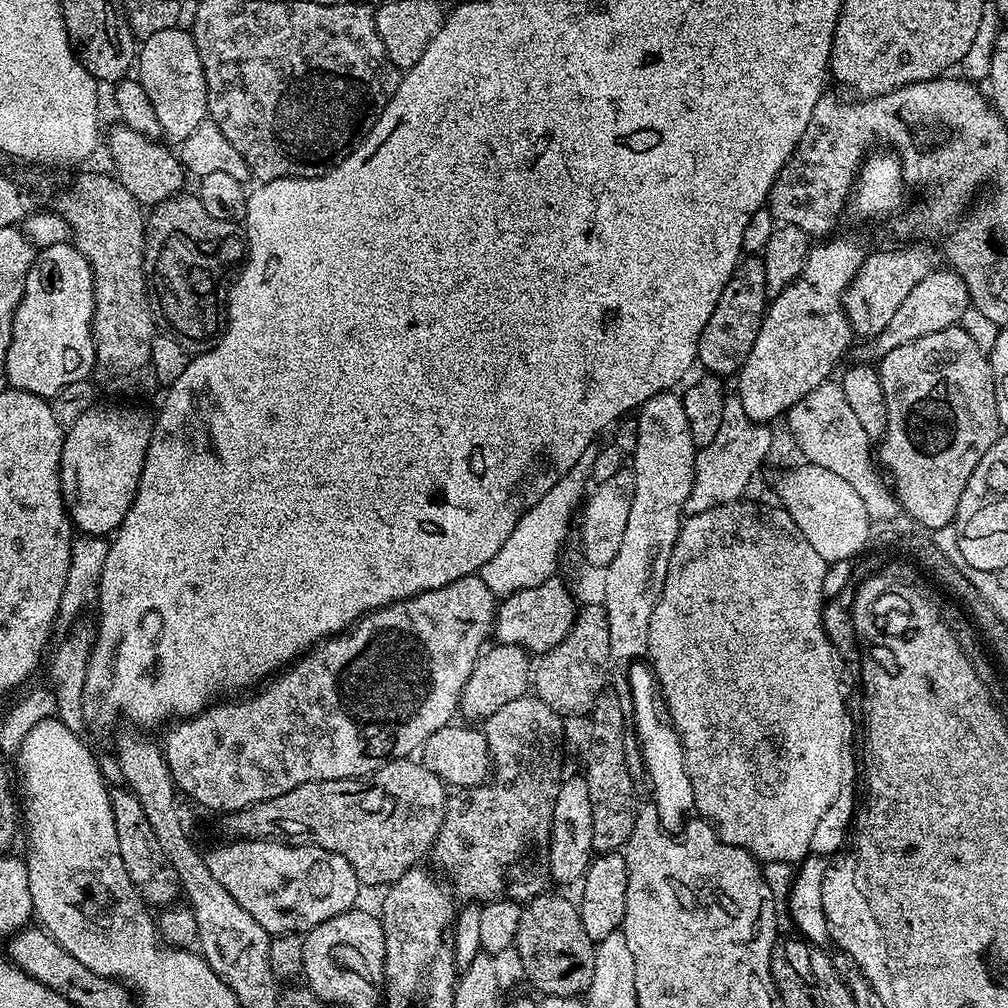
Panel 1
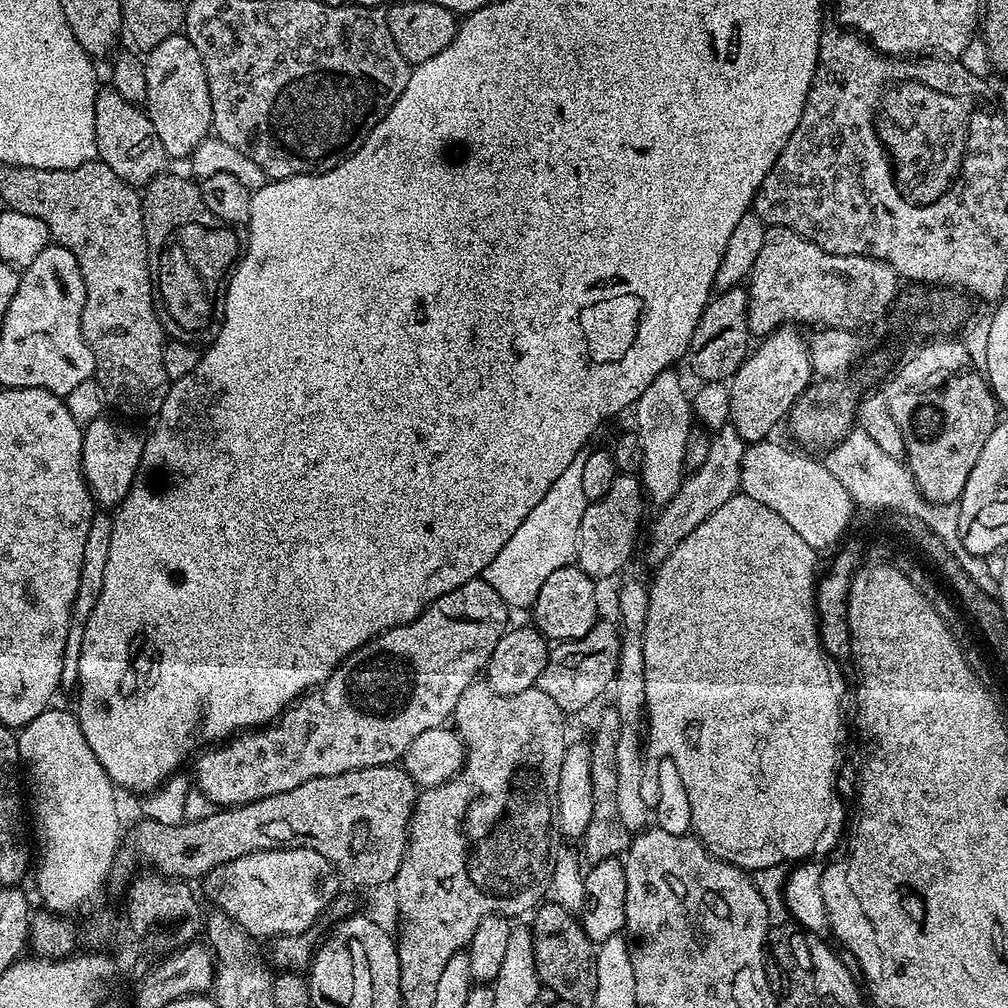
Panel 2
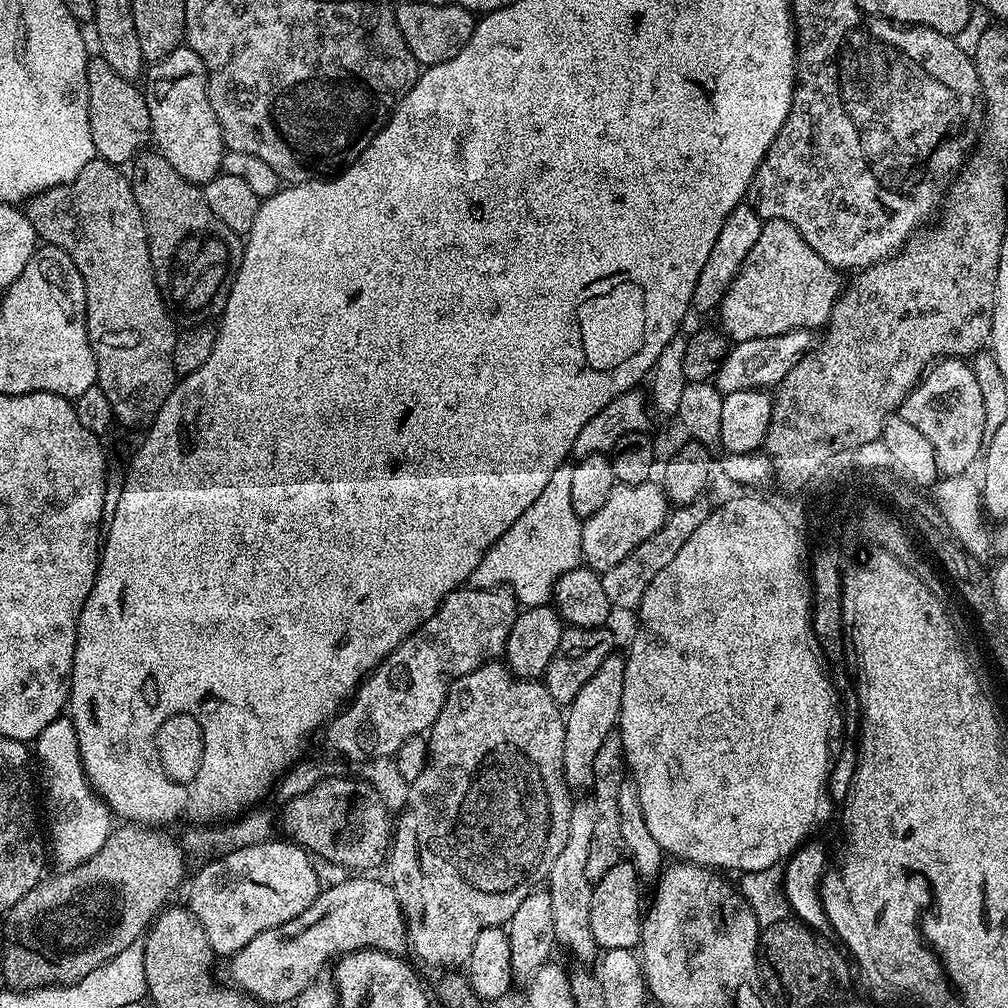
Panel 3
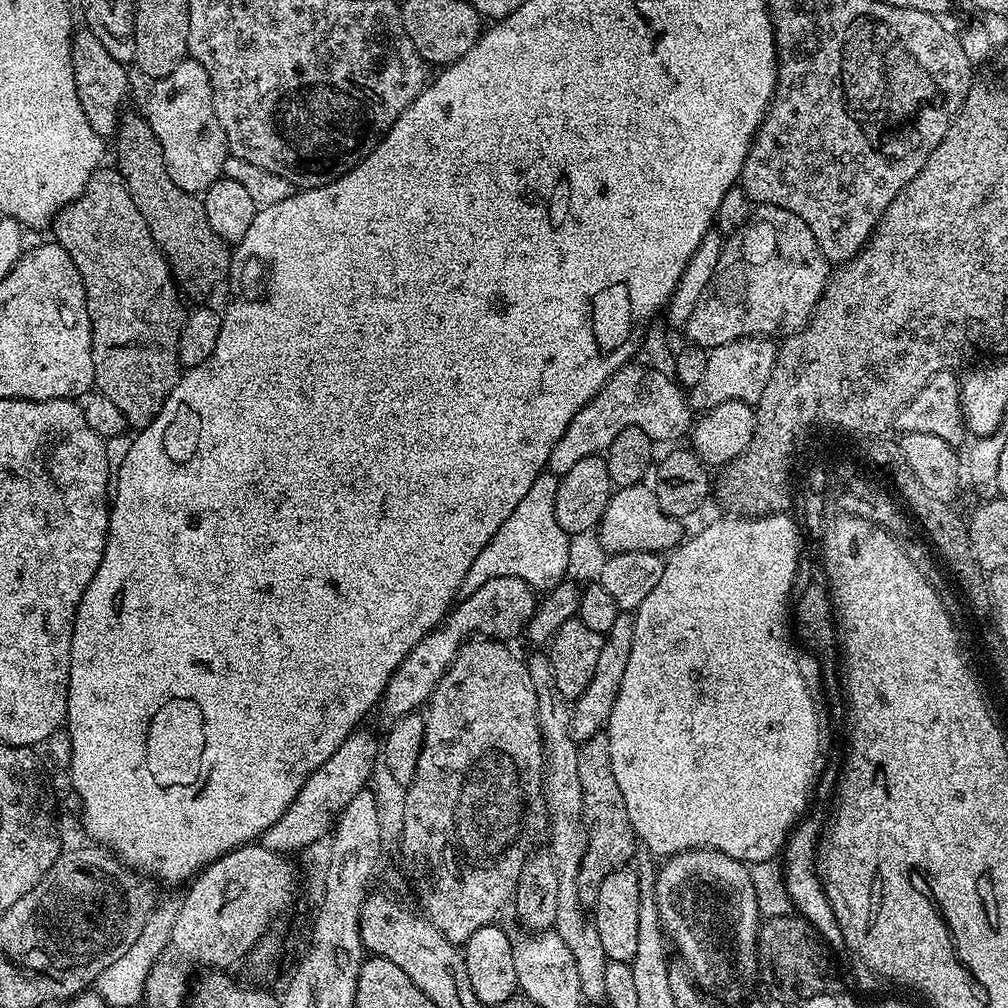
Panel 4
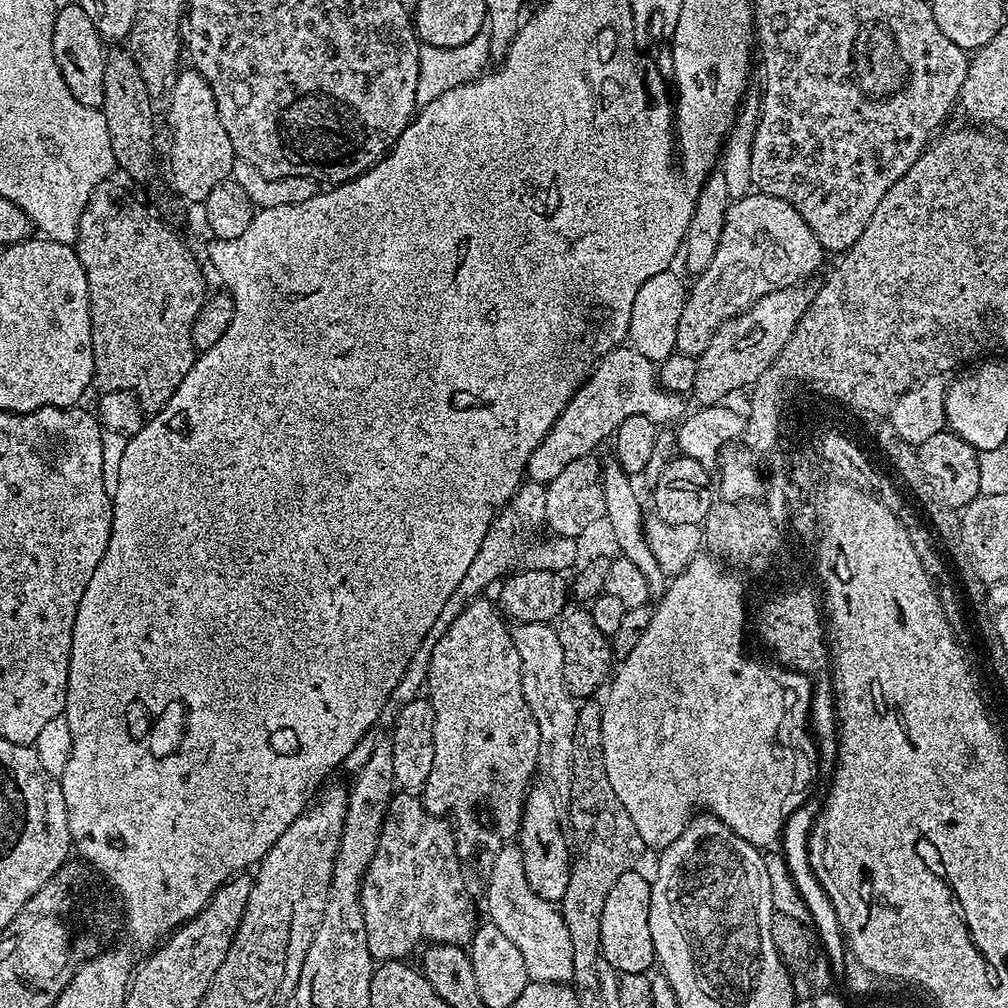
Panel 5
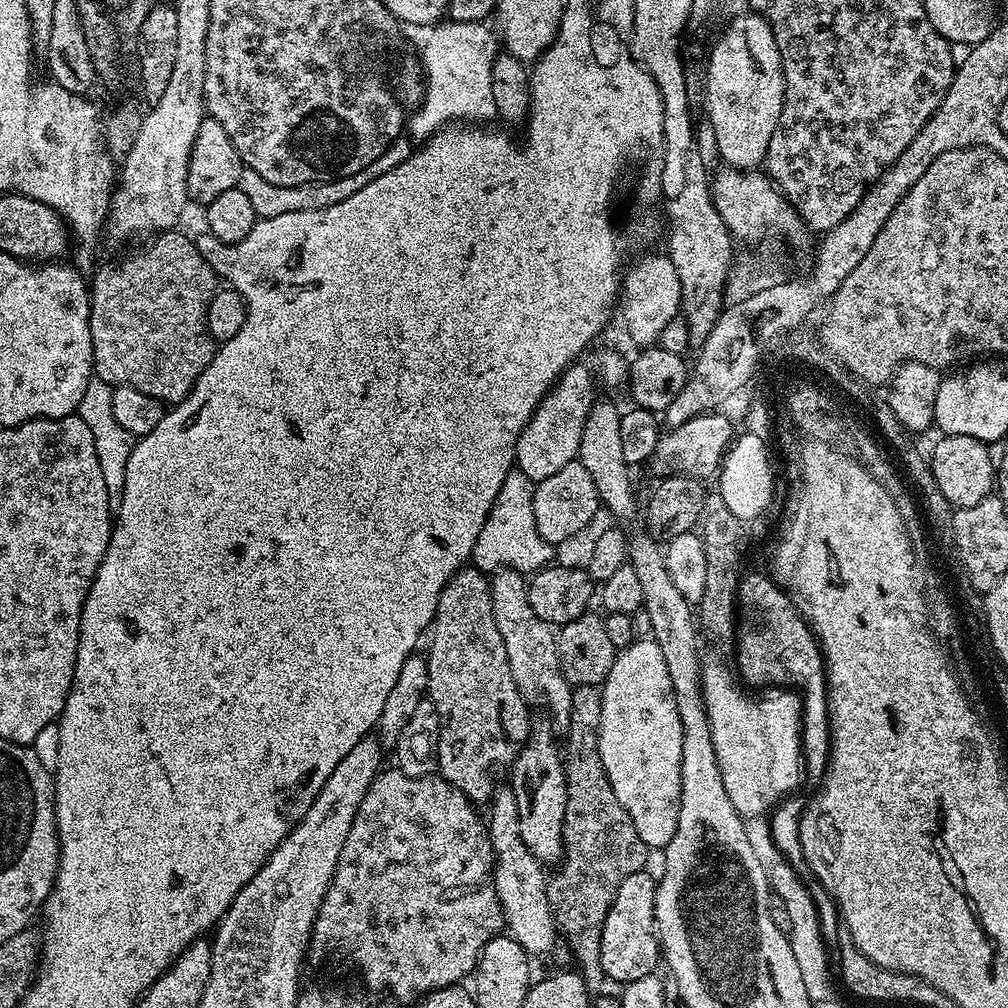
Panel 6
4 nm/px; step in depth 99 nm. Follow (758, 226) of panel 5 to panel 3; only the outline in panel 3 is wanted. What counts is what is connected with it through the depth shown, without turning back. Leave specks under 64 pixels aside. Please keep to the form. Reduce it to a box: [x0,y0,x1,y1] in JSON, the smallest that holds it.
[718,220,844,343]

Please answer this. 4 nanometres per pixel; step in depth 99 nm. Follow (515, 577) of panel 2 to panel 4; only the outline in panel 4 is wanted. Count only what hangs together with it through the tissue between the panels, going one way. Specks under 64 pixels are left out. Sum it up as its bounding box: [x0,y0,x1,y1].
[460,470,571,597]

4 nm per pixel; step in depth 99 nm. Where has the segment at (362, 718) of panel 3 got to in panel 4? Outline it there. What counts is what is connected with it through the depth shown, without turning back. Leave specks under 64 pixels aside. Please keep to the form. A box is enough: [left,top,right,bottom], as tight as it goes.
[382,577,538,718]

